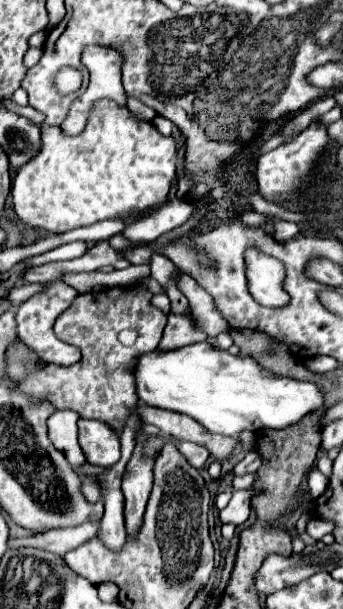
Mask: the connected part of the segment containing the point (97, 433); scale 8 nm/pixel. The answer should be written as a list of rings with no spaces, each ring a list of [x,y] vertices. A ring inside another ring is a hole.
[[[78,420],[78,442],[90,464],[110,468],[120,460],[120,432],[102,420]]]

